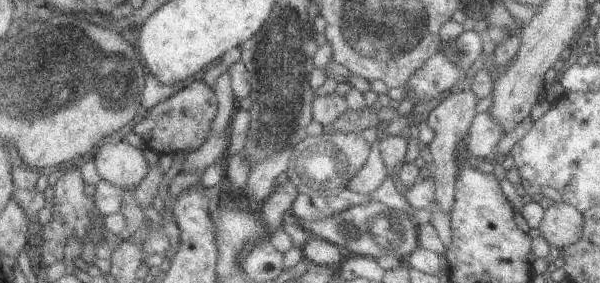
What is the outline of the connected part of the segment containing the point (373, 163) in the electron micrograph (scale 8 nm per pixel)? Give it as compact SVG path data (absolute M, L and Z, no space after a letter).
M378 140L372 142L369 148L370 151L366 161L346 184L345 189L350 190L350 192L368 195L372 190L376 190L382 184L382 180L385 180L389 174L389 171L381 162Z

